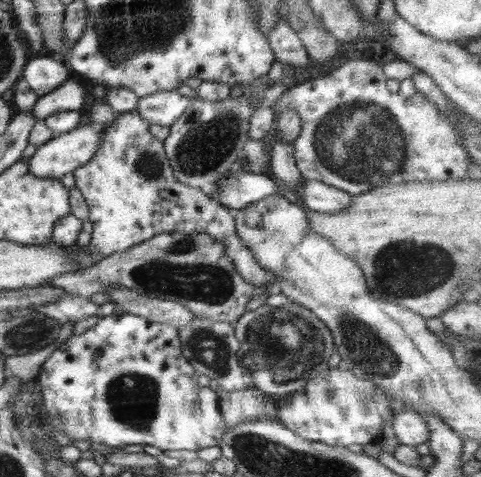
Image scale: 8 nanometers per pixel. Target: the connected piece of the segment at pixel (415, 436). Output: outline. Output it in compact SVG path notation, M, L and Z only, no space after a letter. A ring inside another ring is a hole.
M411 409L405 412L396 413L393 416L393 429L400 445L410 445L416 447L424 444L430 435L430 428L420 414Z

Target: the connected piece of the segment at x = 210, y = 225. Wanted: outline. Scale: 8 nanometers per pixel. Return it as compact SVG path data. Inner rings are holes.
M136 109L116 112L114 120L108 125L111 126L105 127L98 152L88 164L71 172L76 188L90 208L88 220L93 224L93 232L86 248L92 254L103 259L165 232L192 234L204 231L226 245L226 255L232 257L236 271L248 283L266 285L269 295L280 292L274 274L266 272L236 236L235 218L228 214L224 206L211 198L208 191L188 187L174 177L163 142L149 133L150 123Z

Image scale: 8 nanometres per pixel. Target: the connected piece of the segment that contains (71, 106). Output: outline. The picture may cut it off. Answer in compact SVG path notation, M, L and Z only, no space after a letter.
M66 79L52 92L39 97L32 107L36 122L62 111L79 110L86 104L86 88L76 79Z

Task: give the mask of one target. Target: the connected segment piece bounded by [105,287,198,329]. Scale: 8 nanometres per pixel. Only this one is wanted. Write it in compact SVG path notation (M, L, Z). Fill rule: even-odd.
M110 287L105 293L110 296L112 303L123 308L126 313L143 316L149 321L170 323L178 329L190 323L194 317L198 317L173 300L152 298L128 287Z

